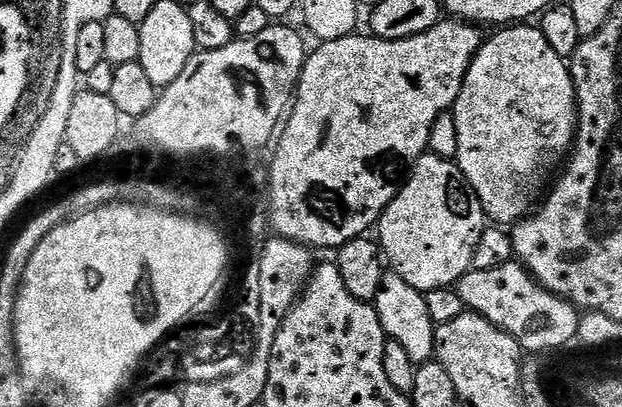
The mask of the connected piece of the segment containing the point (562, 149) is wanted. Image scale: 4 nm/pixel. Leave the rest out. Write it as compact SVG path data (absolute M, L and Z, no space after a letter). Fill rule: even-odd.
M507 26L496 32L499 33L492 40L484 39L479 47L453 109L457 122L455 160L477 194L488 221L514 226L536 207L547 175L568 159L575 142L579 106L568 61L545 42L545 34L538 26Z

